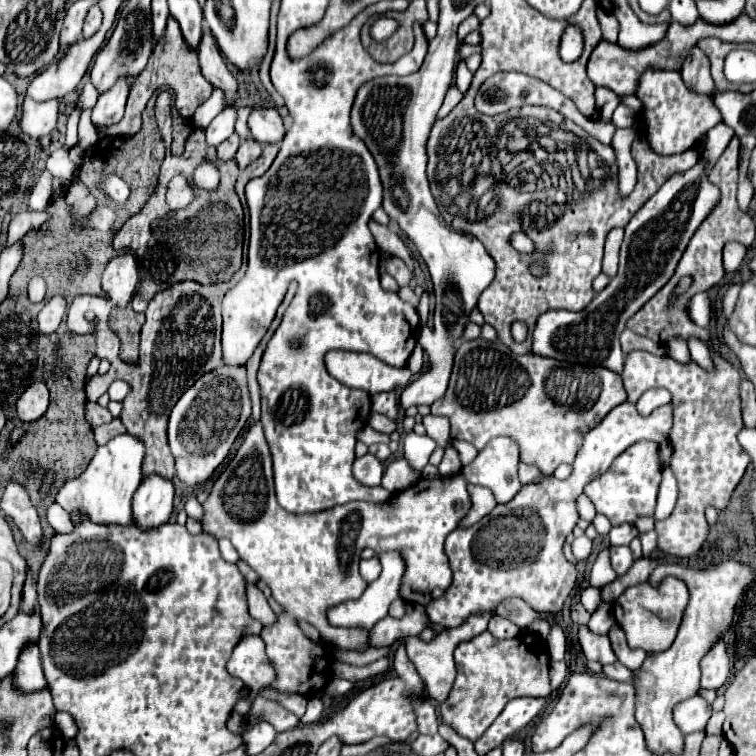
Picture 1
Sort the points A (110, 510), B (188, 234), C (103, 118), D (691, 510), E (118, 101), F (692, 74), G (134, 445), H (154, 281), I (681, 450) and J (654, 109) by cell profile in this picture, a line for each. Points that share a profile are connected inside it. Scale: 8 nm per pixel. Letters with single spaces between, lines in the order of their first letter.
A G
B H
C E
D I
F
J

